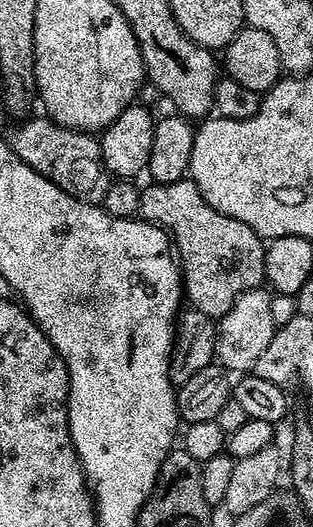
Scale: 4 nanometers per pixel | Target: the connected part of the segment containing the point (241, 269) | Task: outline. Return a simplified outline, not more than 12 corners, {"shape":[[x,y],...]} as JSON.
{"shape":[[190,177],[144,186],[186,302],[218,321],[264,282],[264,240]]}

